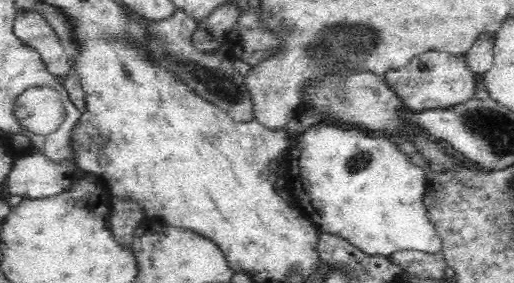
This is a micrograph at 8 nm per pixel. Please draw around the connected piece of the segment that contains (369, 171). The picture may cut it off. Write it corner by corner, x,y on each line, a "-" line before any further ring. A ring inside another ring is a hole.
322,121
310,126
303,134
296,137
294,145
290,148
290,152
287,155
287,160
289,170
286,171
284,195
291,200
321,232
338,235
370,256
386,256
388,258
392,253
406,249
415,249
416,251
426,253
438,253
441,251
443,247
442,238
437,234
435,225
427,216
427,207
424,204
427,188
426,171
422,167
412,164
408,154
400,152
400,150
396,148
394,141
390,141
386,136
375,135
367,130
364,131
356,127
345,126
344,124

